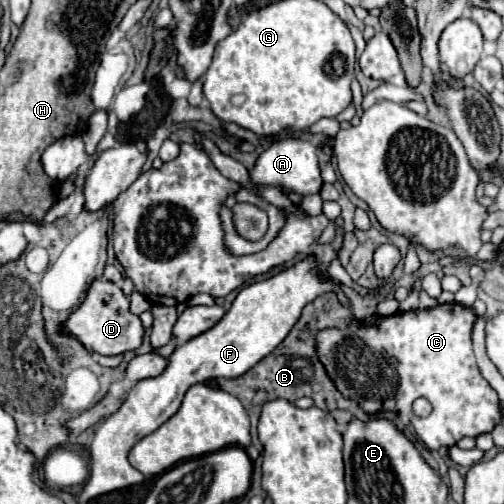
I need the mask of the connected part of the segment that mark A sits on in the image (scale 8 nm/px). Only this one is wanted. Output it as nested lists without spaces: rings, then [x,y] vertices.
[[[276,140],[272,142],[256,160],[256,166],[250,170],[250,182],[252,186],[274,186],[282,194],[286,192],[298,192],[300,196],[318,194],[322,188],[322,176],[320,166],[316,158],[316,148],[308,140]]]

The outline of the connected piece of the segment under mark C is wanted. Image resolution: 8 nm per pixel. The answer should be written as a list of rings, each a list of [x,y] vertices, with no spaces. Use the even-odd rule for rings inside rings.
[[[438,304],[430,310],[410,310],[410,312],[396,312],[392,316],[364,316],[362,320],[352,318],[350,324],[342,330],[338,328],[324,328],[316,338],[318,360],[326,368],[328,378],[338,386],[344,398],[356,400],[366,414],[378,412],[404,412],[410,416],[412,426],[418,438],[424,442],[428,450],[440,450],[454,446],[464,436],[480,436],[484,432],[492,432],[496,424],[502,422],[498,396],[490,388],[490,384],[482,378],[476,358],[472,352],[472,326],[476,314],[472,308],[462,304]],[[424,396],[430,400],[434,412],[428,418],[418,418],[412,412],[412,402]],[[388,398],[394,398],[396,410],[388,410]]]

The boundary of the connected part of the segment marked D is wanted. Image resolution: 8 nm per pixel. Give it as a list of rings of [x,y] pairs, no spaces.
[[[98,278],[88,290],[86,300],[76,308],[70,318],[64,322],[64,332],[76,336],[90,352],[114,356],[124,354],[128,350],[136,350],[142,344],[144,338],[144,326],[138,316],[134,316],[128,310],[130,300],[124,296],[124,292],[110,280]]]

